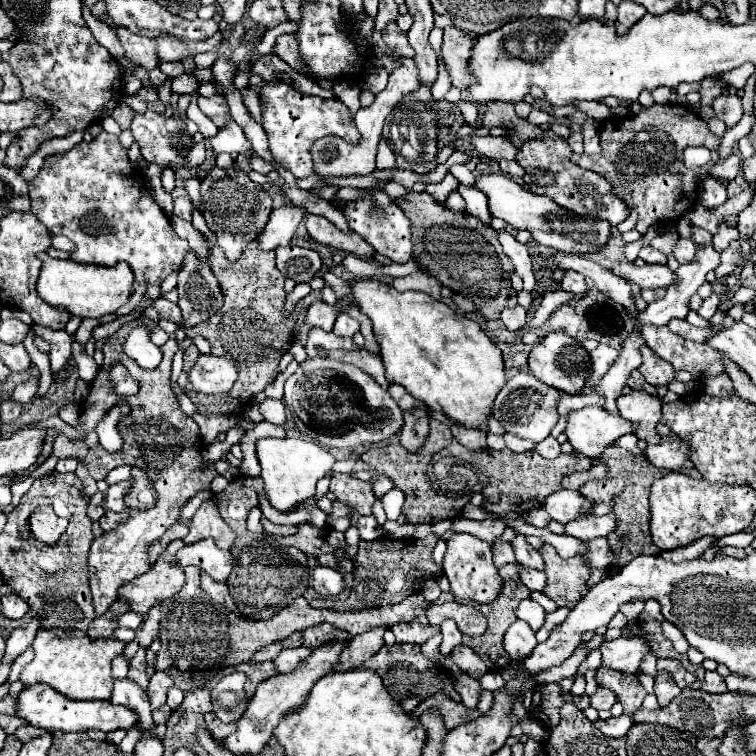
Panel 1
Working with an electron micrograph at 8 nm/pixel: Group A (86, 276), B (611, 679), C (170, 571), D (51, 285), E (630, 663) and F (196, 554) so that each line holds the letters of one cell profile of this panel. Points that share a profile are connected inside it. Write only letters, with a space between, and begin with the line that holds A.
A D
B
C
E
F

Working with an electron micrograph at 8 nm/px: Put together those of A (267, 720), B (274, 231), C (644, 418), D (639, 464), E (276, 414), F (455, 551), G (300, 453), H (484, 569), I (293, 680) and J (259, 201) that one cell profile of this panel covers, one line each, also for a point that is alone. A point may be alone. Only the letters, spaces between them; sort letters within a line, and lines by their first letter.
A I
B
C
D
E
F H
G
J

